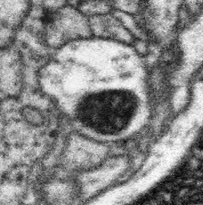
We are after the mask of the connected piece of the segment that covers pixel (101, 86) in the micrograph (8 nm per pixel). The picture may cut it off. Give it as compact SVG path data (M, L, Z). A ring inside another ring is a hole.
M95 35L67 41L39 69L38 78L41 92L53 98L58 114L69 119L70 131L100 142L125 141L149 124L152 107L149 105L147 65L144 56L135 50L133 44Z

